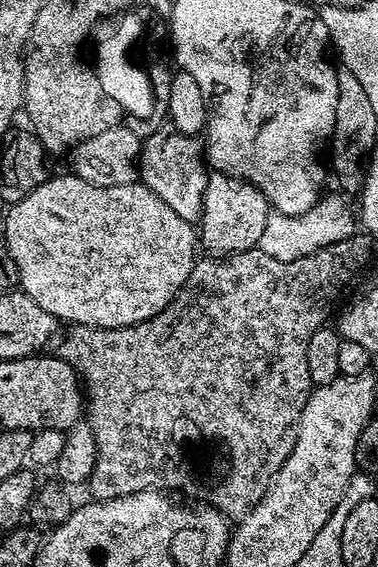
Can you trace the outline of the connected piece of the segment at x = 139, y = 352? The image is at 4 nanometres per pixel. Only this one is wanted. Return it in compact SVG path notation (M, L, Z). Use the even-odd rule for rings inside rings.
M258 248L226 253L224 256L198 257L193 263L191 276L179 288L177 295L155 316L139 324L111 328L70 325L65 334L65 343L59 350L60 357L77 373L83 387L83 402L87 407L87 421L95 436L95 468L91 472L87 489L97 500L122 498L144 490L186 490L202 498L212 509L220 510L230 520L240 520L265 494L265 487L272 482L281 465L287 460L297 439L297 425L303 416L303 408L315 387L311 371L307 368L307 340L316 330L326 325L330 314L325 311L325 274L333 266L333 254L303 255L301 259L277 260Z

